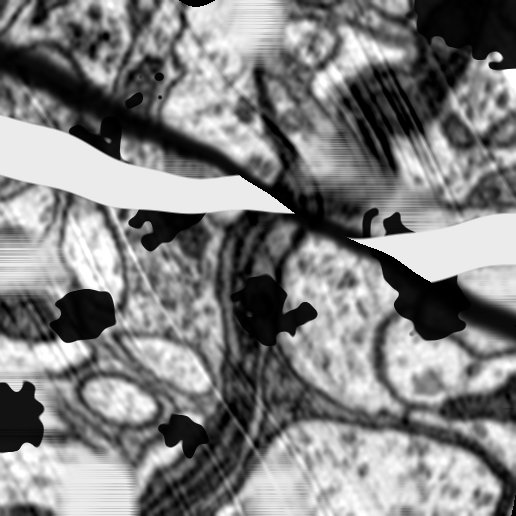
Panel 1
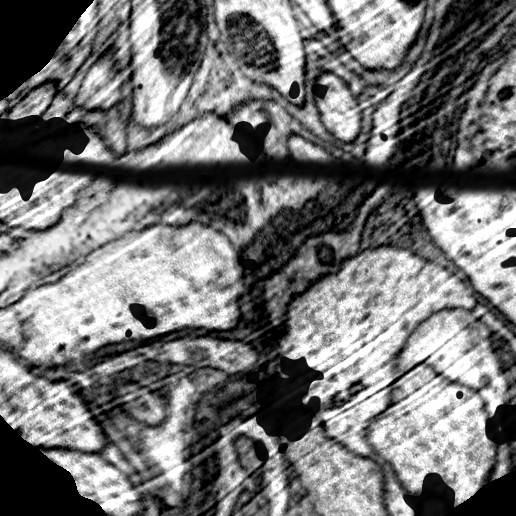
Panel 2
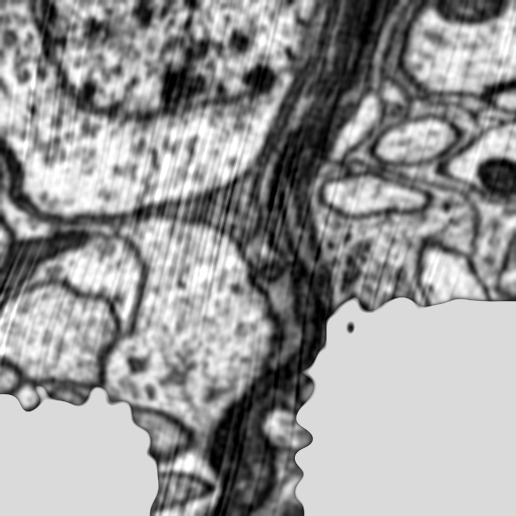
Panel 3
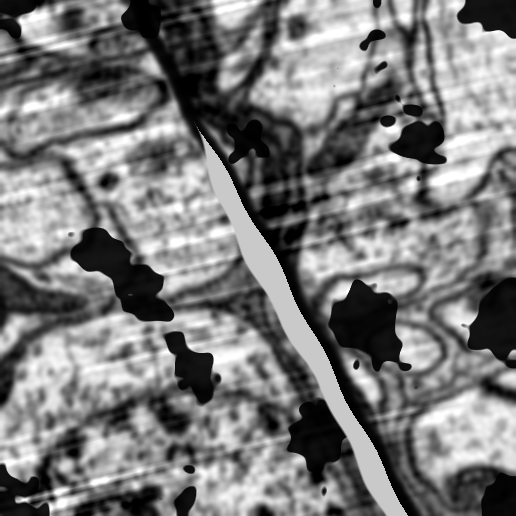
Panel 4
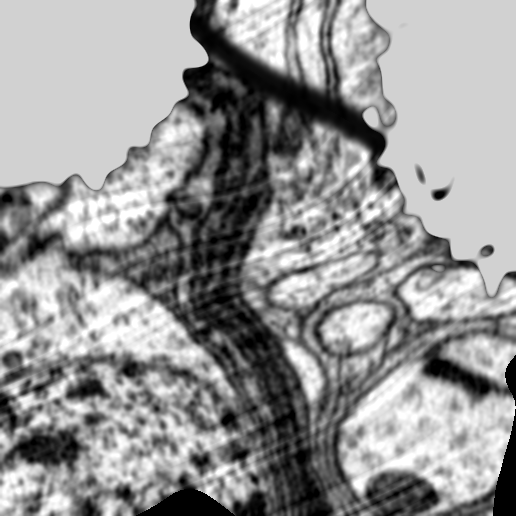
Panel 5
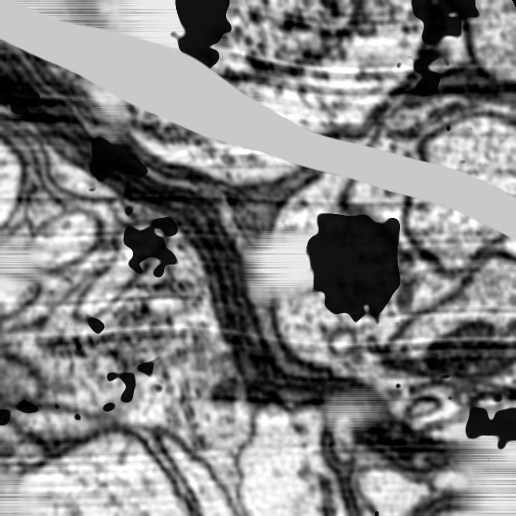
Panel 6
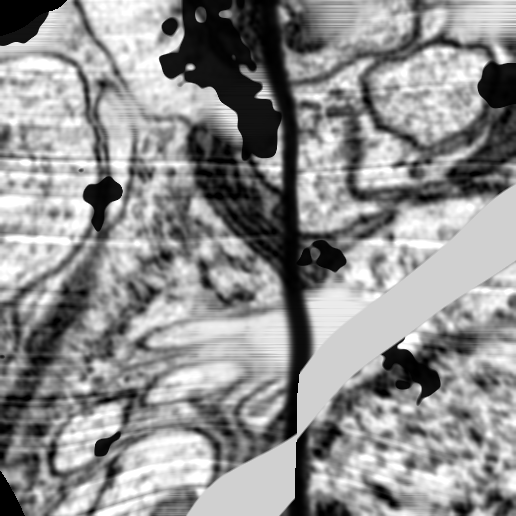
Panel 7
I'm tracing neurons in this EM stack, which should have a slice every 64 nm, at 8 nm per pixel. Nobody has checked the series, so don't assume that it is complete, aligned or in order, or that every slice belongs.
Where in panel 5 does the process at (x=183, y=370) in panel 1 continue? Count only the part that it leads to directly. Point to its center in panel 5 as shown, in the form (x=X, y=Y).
(x=305, y=289)

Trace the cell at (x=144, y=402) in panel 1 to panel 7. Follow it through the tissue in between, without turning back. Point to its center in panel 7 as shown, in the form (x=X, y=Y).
(x=197, y=380)

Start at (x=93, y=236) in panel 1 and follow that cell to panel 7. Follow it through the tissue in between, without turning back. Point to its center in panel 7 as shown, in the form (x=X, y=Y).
(x=14, y=179)

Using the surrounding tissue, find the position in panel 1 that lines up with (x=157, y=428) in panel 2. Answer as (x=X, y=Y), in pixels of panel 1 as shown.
(x=335, y=42)

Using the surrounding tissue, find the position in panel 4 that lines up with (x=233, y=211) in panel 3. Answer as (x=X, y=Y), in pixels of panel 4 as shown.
(x=229, y=290)

